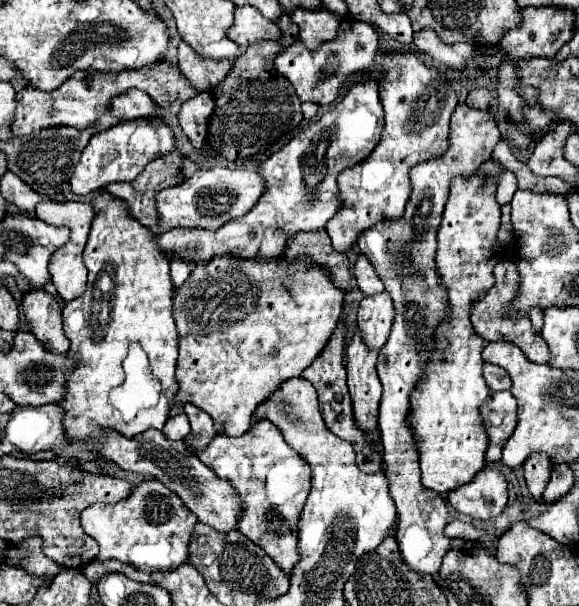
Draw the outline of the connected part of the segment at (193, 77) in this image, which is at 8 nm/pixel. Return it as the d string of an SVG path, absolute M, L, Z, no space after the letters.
M185 42L179 44L179 70L187 78L187 82L195 90L213 90L217 84L223 82L227 72L231 70L233 62L223 62L223 60L209 60L209 58L199 58L191 46Z

